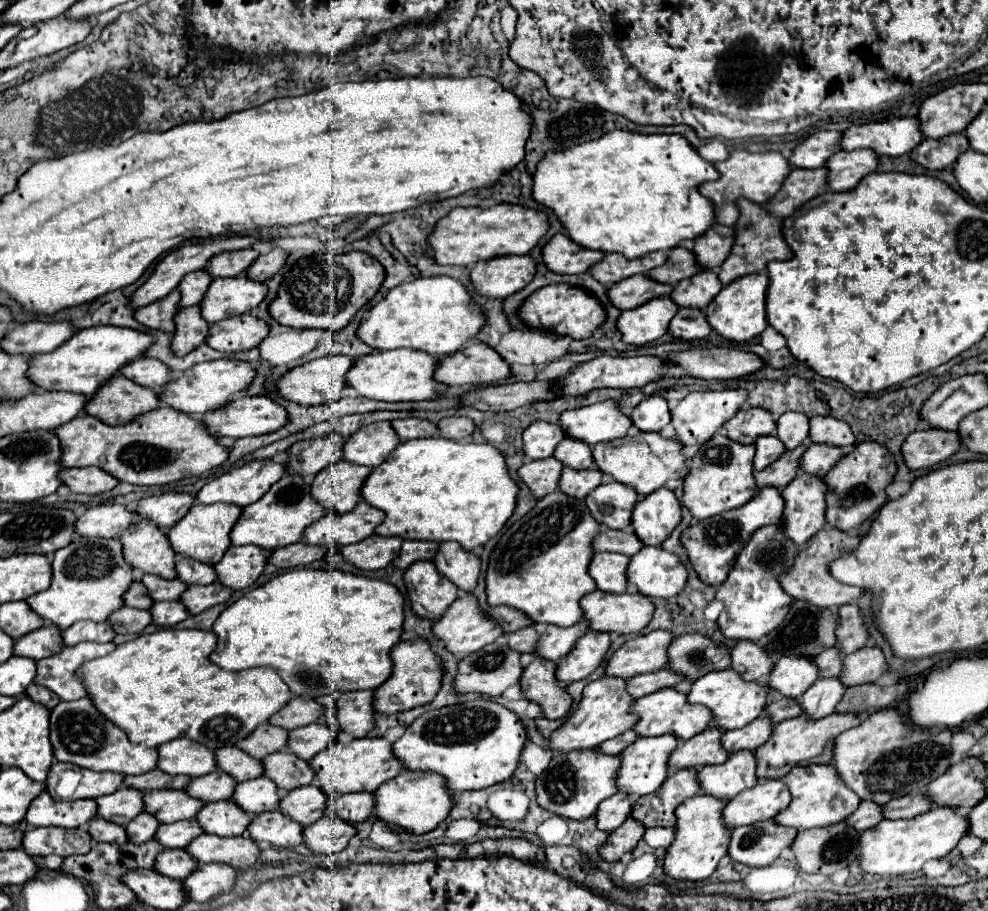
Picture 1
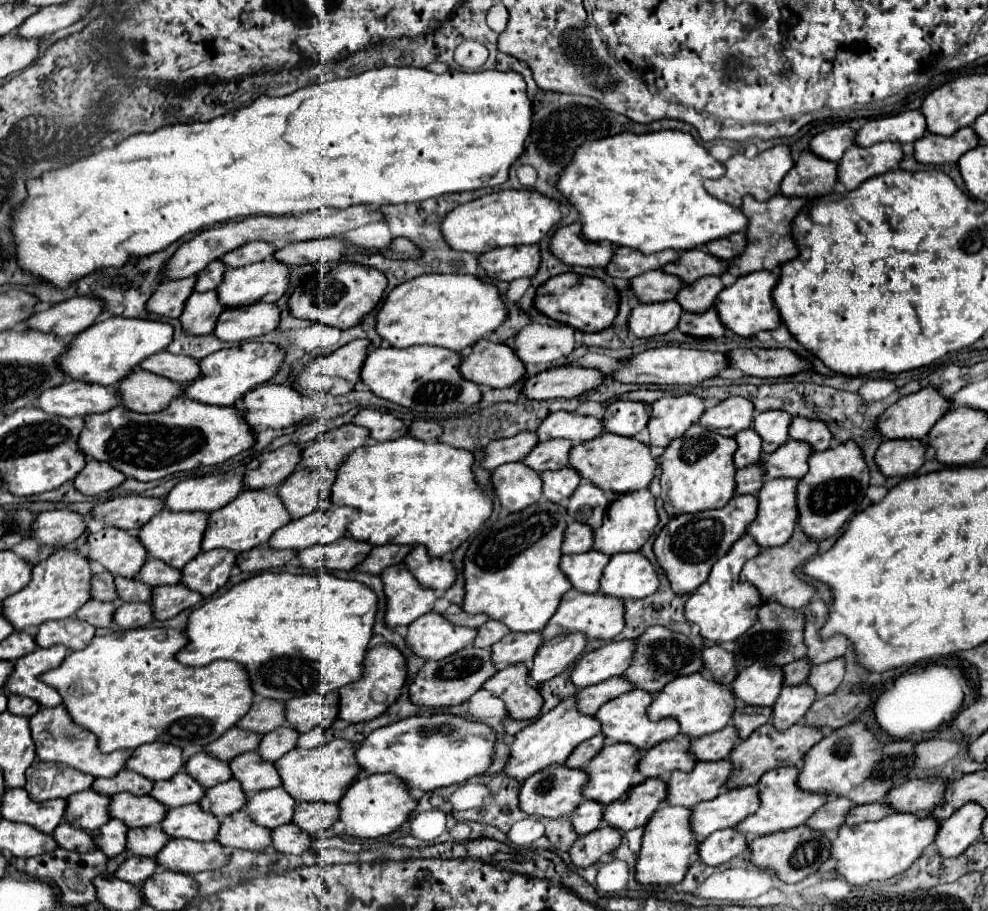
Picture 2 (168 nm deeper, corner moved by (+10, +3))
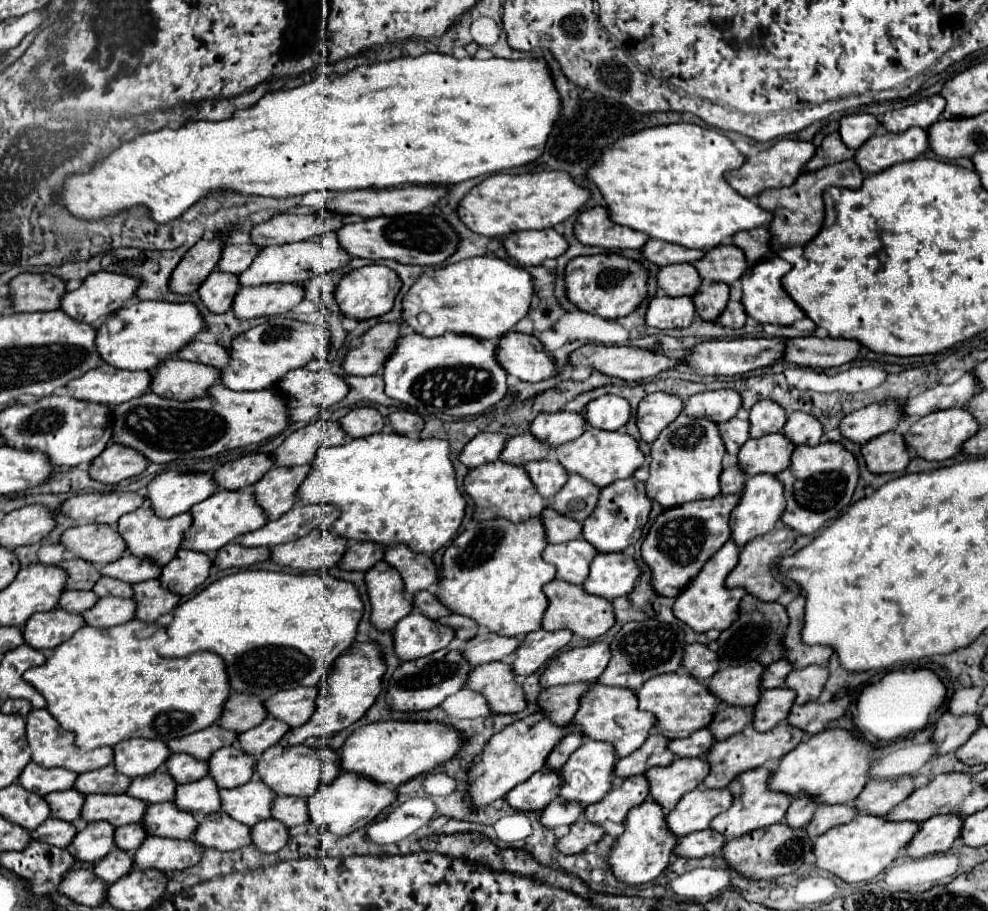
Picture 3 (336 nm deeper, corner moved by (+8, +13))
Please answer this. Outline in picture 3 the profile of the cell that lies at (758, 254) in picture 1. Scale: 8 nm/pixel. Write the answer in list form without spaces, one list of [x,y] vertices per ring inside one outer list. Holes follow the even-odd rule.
[[[848,159],[846,163],[830,165],[824,167],[822,171],[814,173],[802,173],[794,185],[790,187],[780,187],[780,189],[766,189],[758,195],[758,205],[772,213],[772,221],[768,225],[770,231],[770,249],[774,253],[780,253],[788,247],[804,247],[810,239],[814,239],[822,227],[824,221],[824,203],[822,203],[822,191],[828,185],[838,185],[838,187],[848,187],[856,189],[862,185],[862,171],[858,171],[858,165]]]

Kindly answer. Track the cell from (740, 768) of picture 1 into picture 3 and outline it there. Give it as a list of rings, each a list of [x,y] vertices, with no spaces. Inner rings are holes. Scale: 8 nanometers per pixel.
[[[678,757],[672,765],[646,771],[650,797],[666,811],[672,811],[684,793],[704,785],[704,779],[710,773],[710,763],[706,761],[706,757]]]

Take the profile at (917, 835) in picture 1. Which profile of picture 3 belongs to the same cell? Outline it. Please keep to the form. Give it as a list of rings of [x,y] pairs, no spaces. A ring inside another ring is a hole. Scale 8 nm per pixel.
[[[858,813],[854,821],[832,827],[828,833],[816,839],[814,843],[814,853],[818,857],[816,865],[848,883],[866,881],[876,877],[882,869],[886,869],[908,847],[908,843],[918,831],[920,823],[916,821],[888,821],[878,815]],[[852,845],[858,845],[858,859],[852,855],[854,853]]]

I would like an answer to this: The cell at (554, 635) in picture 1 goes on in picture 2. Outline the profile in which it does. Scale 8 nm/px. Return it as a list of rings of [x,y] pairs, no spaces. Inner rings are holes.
[[[508,633],[490,647],[492,663],[496,663],[498,667],[528,663],[536,655],[540,643],[542,643],[540,633]]]

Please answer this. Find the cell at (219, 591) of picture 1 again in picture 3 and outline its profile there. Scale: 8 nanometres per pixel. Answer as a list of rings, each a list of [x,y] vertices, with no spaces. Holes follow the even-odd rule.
[[[158,579],[152,581],[142,581],[134,585],[134,599],[138,601],[138,609],[136,609],[136,617],[140,621],[156,621],[160,615],[170,613],[180,597],[168,589],[164,589],[160,585]]]

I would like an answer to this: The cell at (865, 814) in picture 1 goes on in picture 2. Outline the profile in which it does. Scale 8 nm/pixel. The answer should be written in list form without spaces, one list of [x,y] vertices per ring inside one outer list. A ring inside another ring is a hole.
[[[830,797],[826,805],[822,805],[804,825],[814,831],[828,831],[828,829],[840,829],[844,825],[844,819],[848,815],[850,801],[844,797]]]

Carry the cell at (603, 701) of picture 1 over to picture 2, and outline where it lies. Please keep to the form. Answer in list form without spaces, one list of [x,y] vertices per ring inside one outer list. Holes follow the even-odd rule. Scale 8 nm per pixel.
[[[568,697],[562,703],[558,703],[552,711],[540,715],[534,723],[526,725],[522,731],[516,733],[514,743],[510,745],[510,757],[504,767],[504,775],[522,783],[528,777],[532,777],[534,773],[538,773],[540,769],[546,769],[548,765],[564,763],[568,759],[568,755],[582,741],[586,741],[598,733],[600,733],[600,723],[590,715],[582,715],[576,709],[576,701],[572,701],[572,697]]]

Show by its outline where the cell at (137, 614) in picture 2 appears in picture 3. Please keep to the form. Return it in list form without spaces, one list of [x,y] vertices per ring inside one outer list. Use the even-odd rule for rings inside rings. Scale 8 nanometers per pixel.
[[[104,597],[90,611],[84,611],[88,625],[92,627],[114,627],[136,617],[136,601],[124,597]]]

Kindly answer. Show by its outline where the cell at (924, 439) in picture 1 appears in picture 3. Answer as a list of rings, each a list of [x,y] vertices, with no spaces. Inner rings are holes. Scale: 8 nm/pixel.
[[[884,433],[862,447],[862,457],[872,473],[898,473],[910,463],[908,445],[900,433]]]

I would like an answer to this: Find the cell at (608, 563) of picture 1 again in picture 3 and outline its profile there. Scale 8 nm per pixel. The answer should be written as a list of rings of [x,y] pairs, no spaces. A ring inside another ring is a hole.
[[[574,539],[560,545],[548,545],[542,557],[546,563],[556,567],[556,579],[566,583],[582,585],[590,575],[590,563],[598,555],[596,547],[586,543],[586,539]]]

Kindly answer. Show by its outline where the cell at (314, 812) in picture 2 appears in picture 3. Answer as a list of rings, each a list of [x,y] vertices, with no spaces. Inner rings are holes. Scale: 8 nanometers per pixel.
[[[278,795],[272,807],[272,817],[282,821],[288,827],[302,825],[308,821],[306,813],[306,799],[304,797],[282,797]]]

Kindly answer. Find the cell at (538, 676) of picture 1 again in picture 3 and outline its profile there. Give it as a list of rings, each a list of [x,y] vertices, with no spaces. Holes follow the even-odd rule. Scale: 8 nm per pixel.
[[[494,661],[478,665],[466,687],[482,693],[494,713],[520,713],[526,709],[526,695],[508,663]]]

